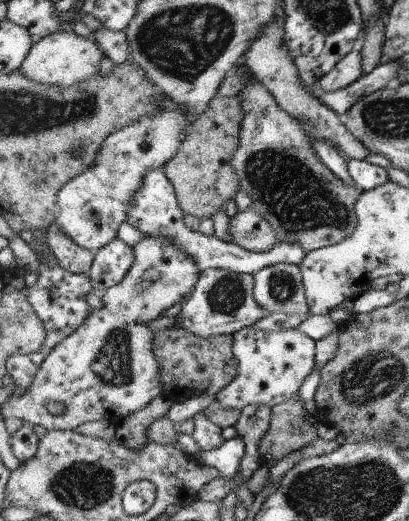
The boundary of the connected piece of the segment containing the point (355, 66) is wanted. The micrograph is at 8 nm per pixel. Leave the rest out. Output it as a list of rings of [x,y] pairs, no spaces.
[[[357,49],[355,52],[350,52],[329,75],[318,80],[317,86],[323,92],[342,91],[343,88],[350,87],[365,74],[362,54]]]

